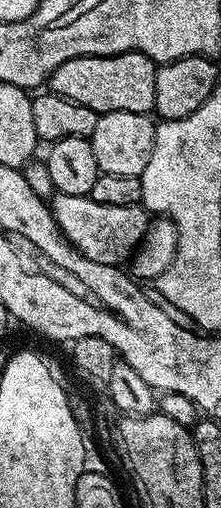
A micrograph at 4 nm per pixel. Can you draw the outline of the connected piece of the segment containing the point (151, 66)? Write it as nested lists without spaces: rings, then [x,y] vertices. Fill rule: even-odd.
[[[137,52],[115,53],[112,57],[74,57],[53,70],[49,89],[68,103],[85,107],[95,115],[113,111],[150,114],[155,108],[156,68],[156,62]]]

